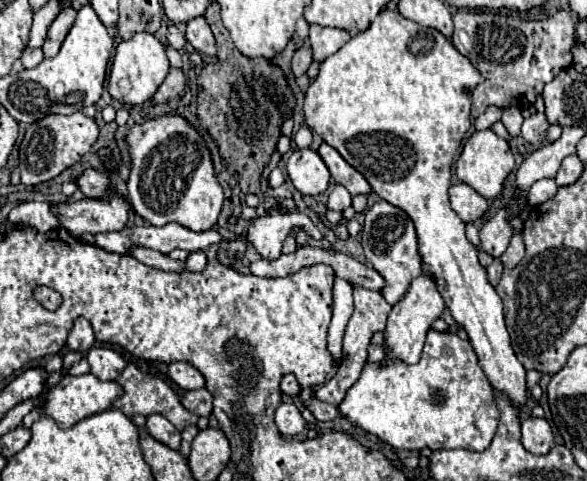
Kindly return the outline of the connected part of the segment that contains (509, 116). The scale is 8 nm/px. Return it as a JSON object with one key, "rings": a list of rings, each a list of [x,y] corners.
{"rings":[[[505,109],[503,111],[503,125],[507,127],[507,131],[517,137],[519,135],[519,125],[523,123],[523,117],[521,117],[521,111],[519,109]]]}

